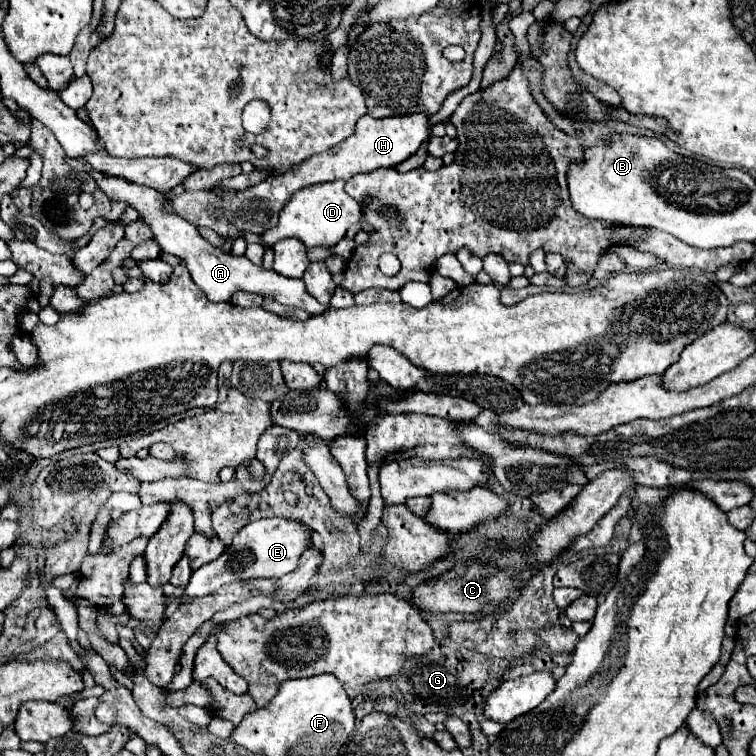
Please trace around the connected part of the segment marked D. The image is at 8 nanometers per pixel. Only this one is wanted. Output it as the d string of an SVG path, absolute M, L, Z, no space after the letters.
M332 181L326 185L310 185L300 193L294 193L288 205L280 213L278 227L262 234L262 241L272 247L276 241L286 237L300 239L306 247L332 247L336 245L348 231L350 225L360 221L358 203L344 191L344 181Z

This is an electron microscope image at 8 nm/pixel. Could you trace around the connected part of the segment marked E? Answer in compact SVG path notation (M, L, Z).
M270 517L258 519L244 525L236 535L232 545L220 555L220 559L200 567L188 587L184 589L186 597L206 597L222 585L232 581L250 581L250 579L278 579L296 569L300 555L312 543L312 531L308 525L288 517Z

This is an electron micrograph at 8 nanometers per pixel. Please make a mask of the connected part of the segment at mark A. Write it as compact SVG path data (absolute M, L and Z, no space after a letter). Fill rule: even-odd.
M90 173L90 175L94 177L94 181L100 185L100 189L110 199L124 201L140 213L140 219L146 221L152 227L152 231L156 235L156 241L160 243L162 251L168 253L168 255L174 255L174 257L178 257L180 261L186 263L186 267L192 275L192 281L206 293L208 299L216 301L216 303L228 303L232 299L232 293L250 291L250 293L258 293L258 295L264 295L264 297L272 297L282 305L304 309L308 315L320 315L320 313L328 311L326 305L320 305L312 295L306 293L302 279L288 279L284 275L278 275L276 271L268 271L264 267L254 265L246 257L234 257L232 253L224 253L218 247L210 245L206 239L200 237L198 229L192 223L188 223L186 219L182 219L176 213L166 209L168 203L170 203L168 195L158 193L156 189L148 189L148 187L142 187L142 185L120 181L116 177L108 177L104 173Z

